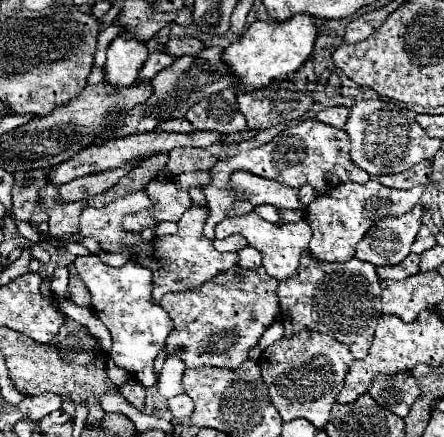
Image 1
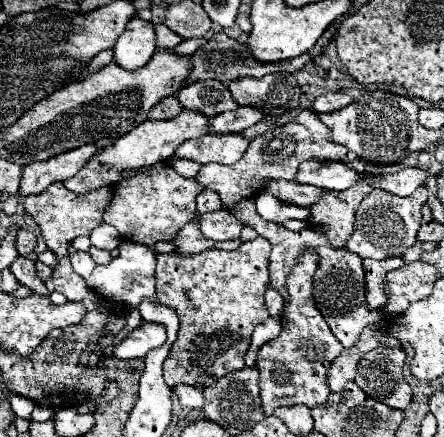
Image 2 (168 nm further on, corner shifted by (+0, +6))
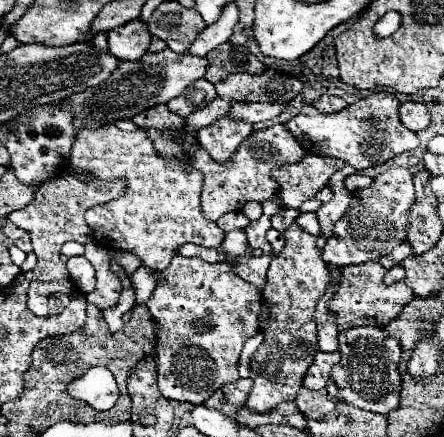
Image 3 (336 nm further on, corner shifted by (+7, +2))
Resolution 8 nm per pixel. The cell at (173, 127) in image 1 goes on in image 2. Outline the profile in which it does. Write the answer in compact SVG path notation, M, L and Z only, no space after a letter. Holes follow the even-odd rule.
M169 96L169 98L163 98L161 102L157 102L151 112L149 112L149 118L151 120L171 120L177 116L177 98L175 96Z

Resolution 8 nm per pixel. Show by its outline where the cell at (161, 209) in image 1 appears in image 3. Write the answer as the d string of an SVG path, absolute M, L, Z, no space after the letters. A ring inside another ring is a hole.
M114 124L102 126L98 130L82 128L78 132L76 144L72 146L68 170L72 170L78 176L92 174L94 178L100 178L100 180L118 180L118 178L128 180L126 196L112 200L108 204L102 204L102 206L88 208L84 216L86 216L86 224L90 226L96 244L110 248L110 250L124 250L124 252L138 254L142 258L144 266L148 266L148 268L166 270L170 260L178 254L180 246L184 246L188 242L200 244L204 248L218 248L224 240L224 232L216 226L216 222L208 220L200 212L200 192L202 192L204 176L194 166L184 164L180 160L178 162L166 162L156 152L156 148L154 148L154 144L148 138L144 128L138 128L134 132L118 130Z

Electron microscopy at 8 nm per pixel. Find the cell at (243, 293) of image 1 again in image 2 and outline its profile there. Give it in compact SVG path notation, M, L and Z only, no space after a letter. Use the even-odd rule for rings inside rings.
M257 236L251 242L243 242L241 248L233 252L211 250L199 256L157 256L157 298L171 308L181 322L177 340L163 362L167 386L187 382L205 388L217 378L245 366L243 356L249 348L251 334L257 324L269 318L265 306L265 292L269 288L269 252L271 244Z

